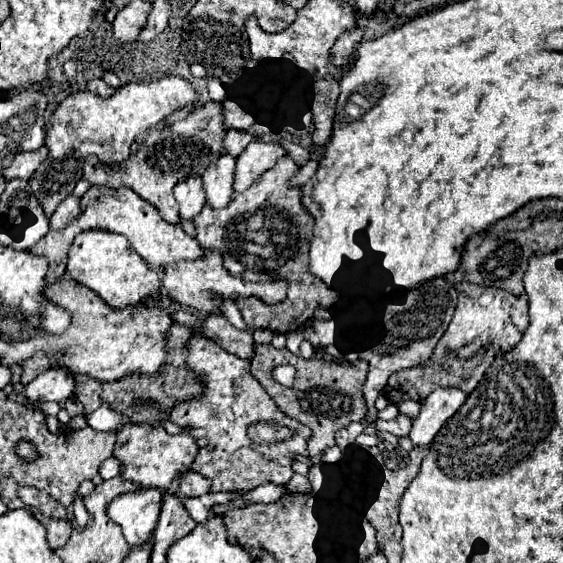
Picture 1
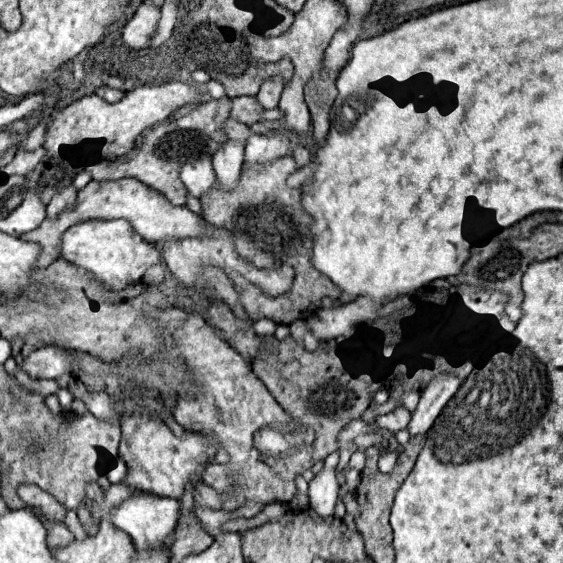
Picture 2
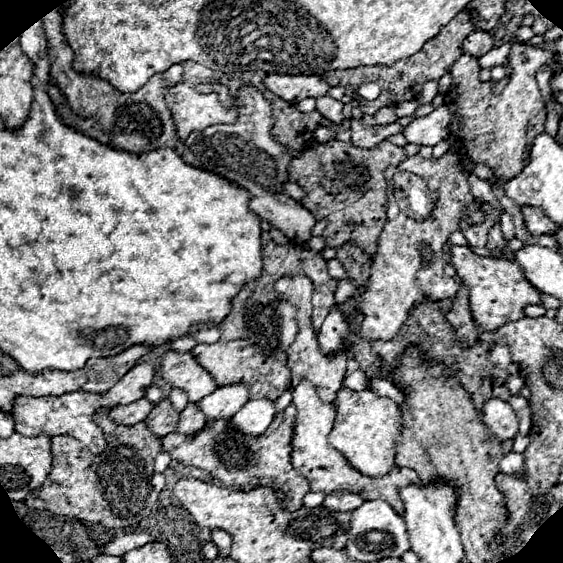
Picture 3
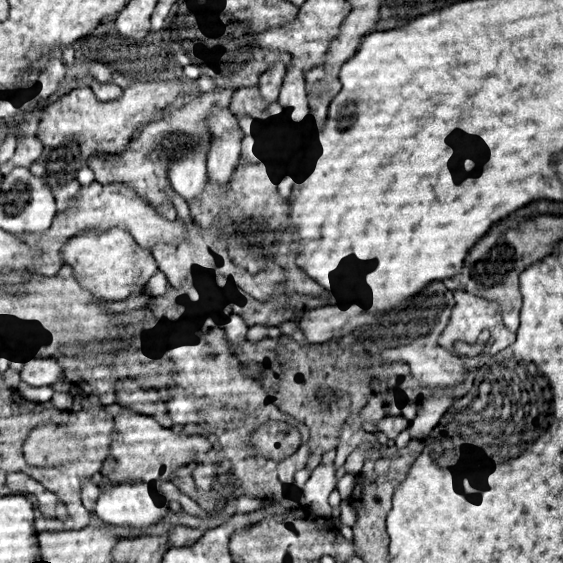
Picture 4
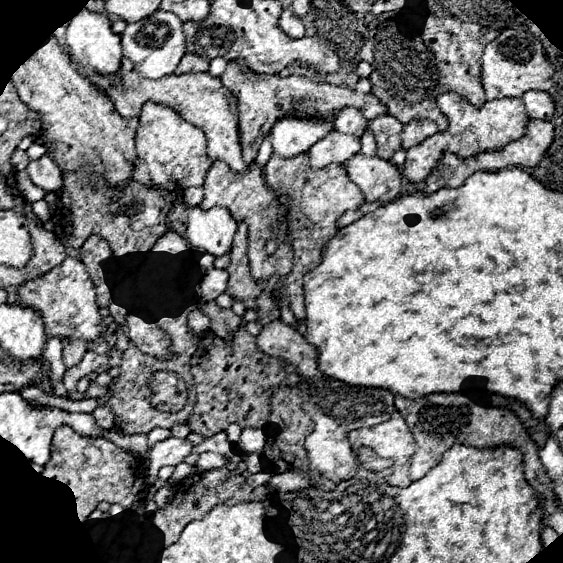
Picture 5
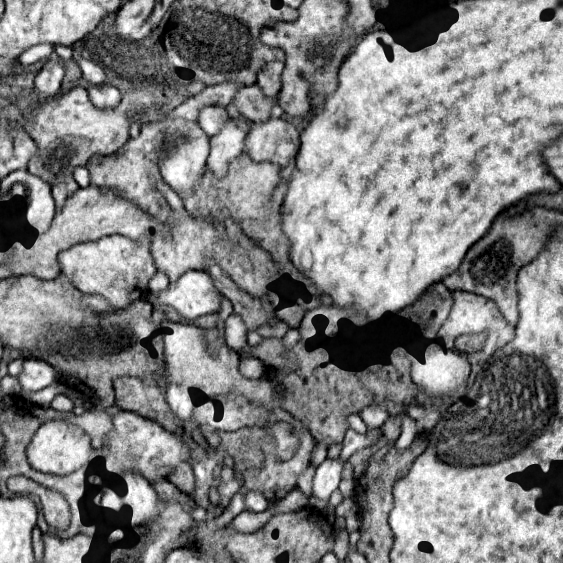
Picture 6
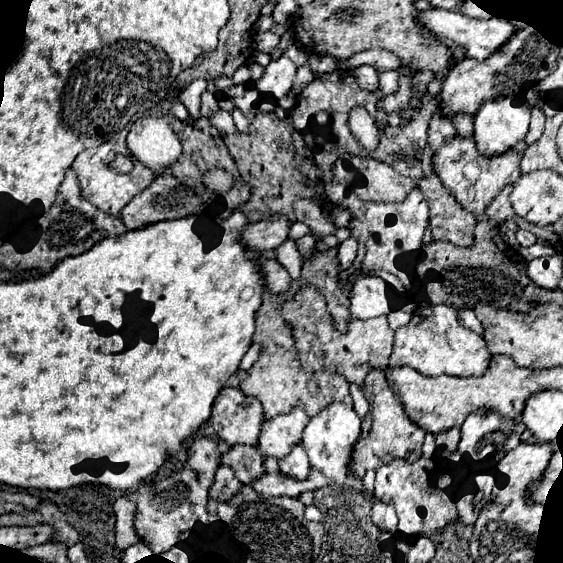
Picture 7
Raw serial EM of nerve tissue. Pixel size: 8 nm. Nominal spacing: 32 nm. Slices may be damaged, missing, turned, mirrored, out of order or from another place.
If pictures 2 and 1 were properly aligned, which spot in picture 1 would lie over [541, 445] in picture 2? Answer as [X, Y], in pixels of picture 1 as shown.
[541, 468]

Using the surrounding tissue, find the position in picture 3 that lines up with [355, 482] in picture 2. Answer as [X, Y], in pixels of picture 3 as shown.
[405, 106]

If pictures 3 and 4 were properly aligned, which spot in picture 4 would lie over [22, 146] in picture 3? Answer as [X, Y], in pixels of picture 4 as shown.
[545, 155]

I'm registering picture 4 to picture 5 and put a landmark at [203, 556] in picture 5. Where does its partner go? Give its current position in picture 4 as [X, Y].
[420, 532]

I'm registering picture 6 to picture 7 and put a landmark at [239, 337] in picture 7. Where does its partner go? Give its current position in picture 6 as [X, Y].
[292, 217]

